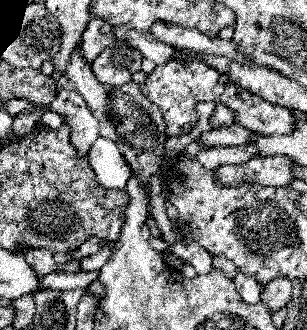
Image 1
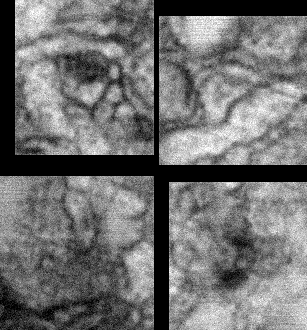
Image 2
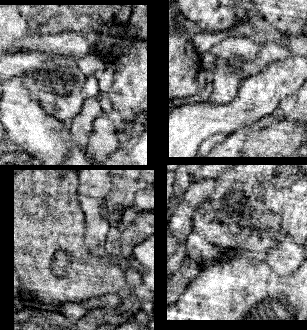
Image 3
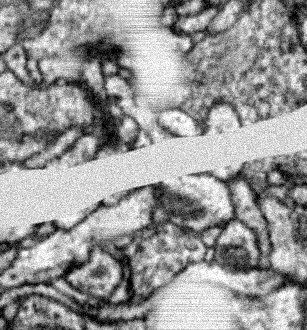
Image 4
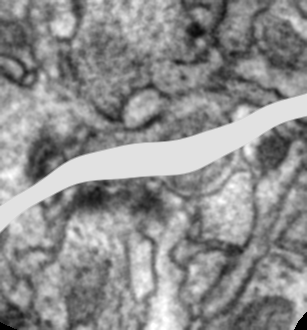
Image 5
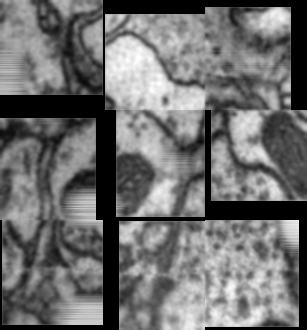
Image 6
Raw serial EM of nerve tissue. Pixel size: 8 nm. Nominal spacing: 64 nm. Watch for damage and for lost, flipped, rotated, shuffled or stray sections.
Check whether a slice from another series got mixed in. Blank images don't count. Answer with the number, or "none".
6

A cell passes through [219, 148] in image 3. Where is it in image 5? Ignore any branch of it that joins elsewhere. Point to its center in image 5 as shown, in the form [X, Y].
[140, 251]

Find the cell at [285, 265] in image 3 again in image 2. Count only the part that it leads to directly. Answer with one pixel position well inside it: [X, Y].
[298, 278]

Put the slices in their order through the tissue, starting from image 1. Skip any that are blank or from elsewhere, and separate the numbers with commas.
1, 5, 4, 2, 3

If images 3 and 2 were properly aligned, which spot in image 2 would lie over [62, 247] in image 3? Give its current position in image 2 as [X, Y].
[49, 253]

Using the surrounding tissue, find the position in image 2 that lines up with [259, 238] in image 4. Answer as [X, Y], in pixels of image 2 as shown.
[66, 86]

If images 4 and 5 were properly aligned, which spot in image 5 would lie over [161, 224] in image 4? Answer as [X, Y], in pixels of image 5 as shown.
[201, 200]

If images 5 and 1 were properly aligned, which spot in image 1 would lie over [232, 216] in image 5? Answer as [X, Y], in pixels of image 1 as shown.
[184, 89]

